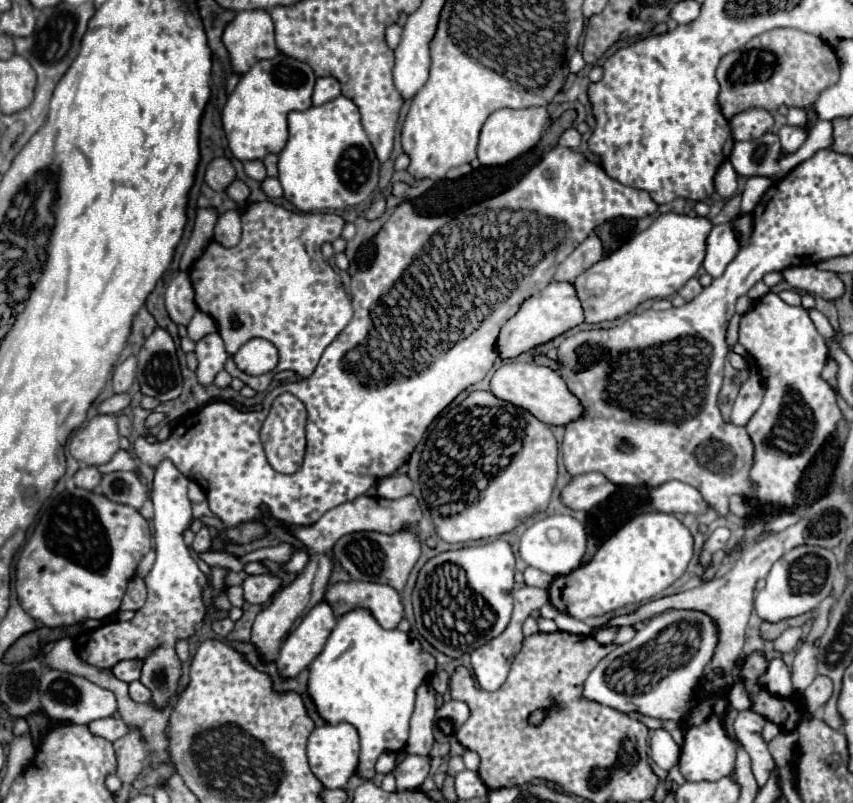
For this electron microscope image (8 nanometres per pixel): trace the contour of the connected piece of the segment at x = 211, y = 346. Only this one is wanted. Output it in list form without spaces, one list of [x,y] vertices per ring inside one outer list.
[[[218,332],[204,336],[200,342],[196,342],[196,358],[198,358],[198,382],[202,386],[210,386],[214,382],[214,376],[224,368],[226,362],[226,350],[222,344],[222,338]]]

